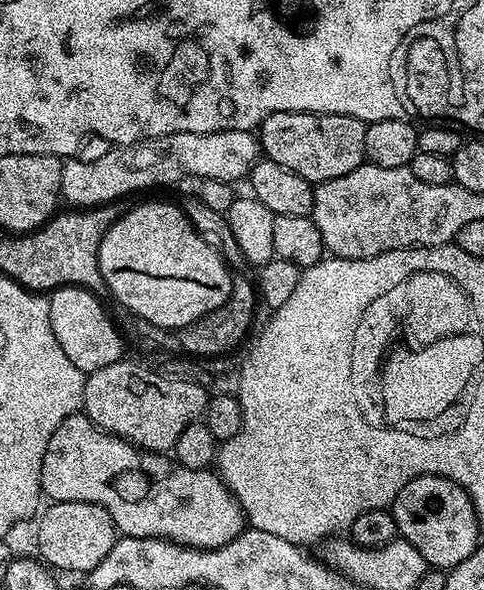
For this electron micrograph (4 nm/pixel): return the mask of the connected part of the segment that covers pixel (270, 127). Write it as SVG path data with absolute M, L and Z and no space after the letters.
M291 110L274 112L258 128L260 149L267 161L282 164L307 182L319 184L346 176L354 168L365 165L366 125L345 114L306 114Z

